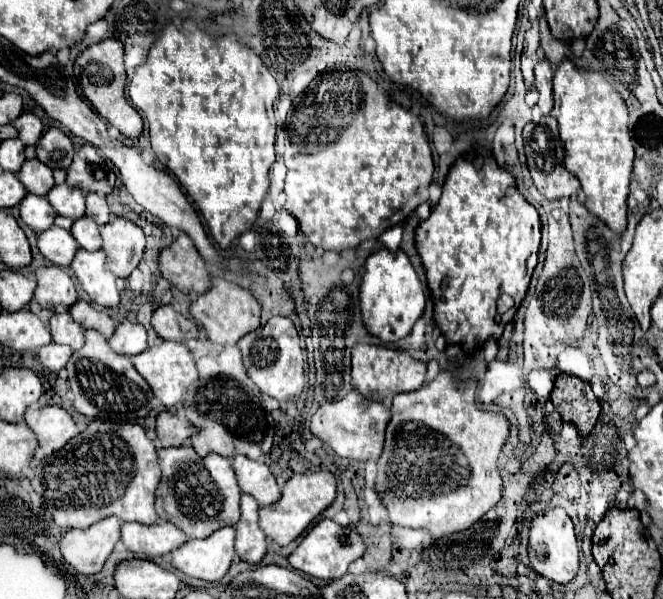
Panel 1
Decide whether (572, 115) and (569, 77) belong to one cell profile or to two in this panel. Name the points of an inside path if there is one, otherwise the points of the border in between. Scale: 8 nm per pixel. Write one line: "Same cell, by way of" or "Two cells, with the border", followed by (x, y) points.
Same cell, by way of (575, 82)

